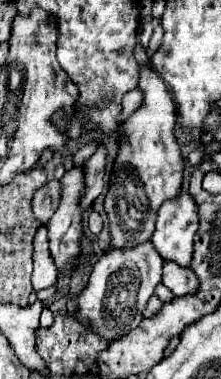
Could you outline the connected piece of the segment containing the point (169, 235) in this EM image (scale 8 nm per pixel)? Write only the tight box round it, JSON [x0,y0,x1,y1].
[153,192,199,268]

